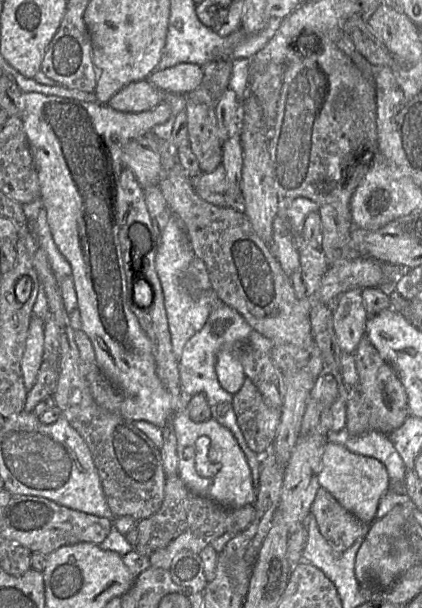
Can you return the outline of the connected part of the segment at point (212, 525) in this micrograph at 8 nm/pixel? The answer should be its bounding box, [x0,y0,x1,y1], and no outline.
[135,474,254,570]

